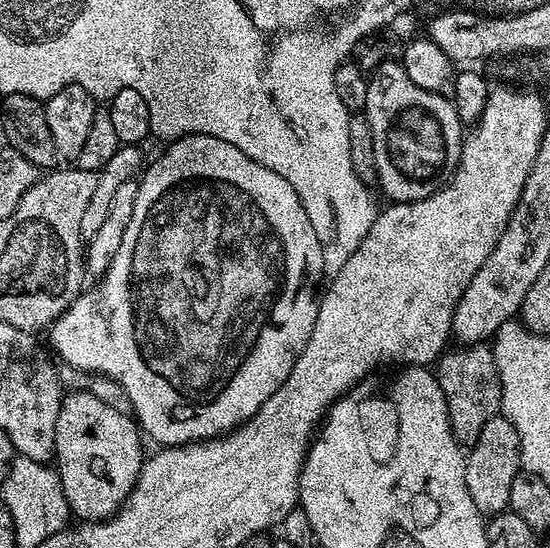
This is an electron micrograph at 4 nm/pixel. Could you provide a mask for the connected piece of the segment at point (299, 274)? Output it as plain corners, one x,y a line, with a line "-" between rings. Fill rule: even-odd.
203,133
179,137
167,145
170,146
150,166
145,166
138,181
135,206
124,231
124,243
119,247
126,257
115,257
116,263
111,263
101,280
102,290
98,297
83,295
73,298
70,325
78,325
78,333
86,333
86,349
72,349
72,357
65,364
70,369
87,369
90,373
107,373
115,377
130,400
129,408
141,432
147,438
150,436
152,440
159,441
159,446
177,447
209,441
237,429
243,421
254,416
254,412
281,387
284,379
288,379
296,359
312,335
318,314
314,288
318,280
323,280
324,274
320,239
316,239
316,231
312,231
312,223
288,179
256,163
256,159
248,159
240,147
232,147
232,143
224,143
222,139

